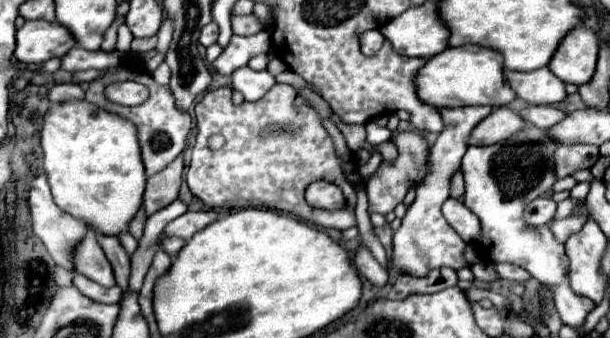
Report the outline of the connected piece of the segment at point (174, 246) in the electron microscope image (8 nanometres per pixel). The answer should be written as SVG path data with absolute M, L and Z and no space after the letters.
M165 237L163 243L161 243L161 249L165 249L171 257L175 257L177 251L179 251L183 245L185 245L185 241L179 239L179 237Z

